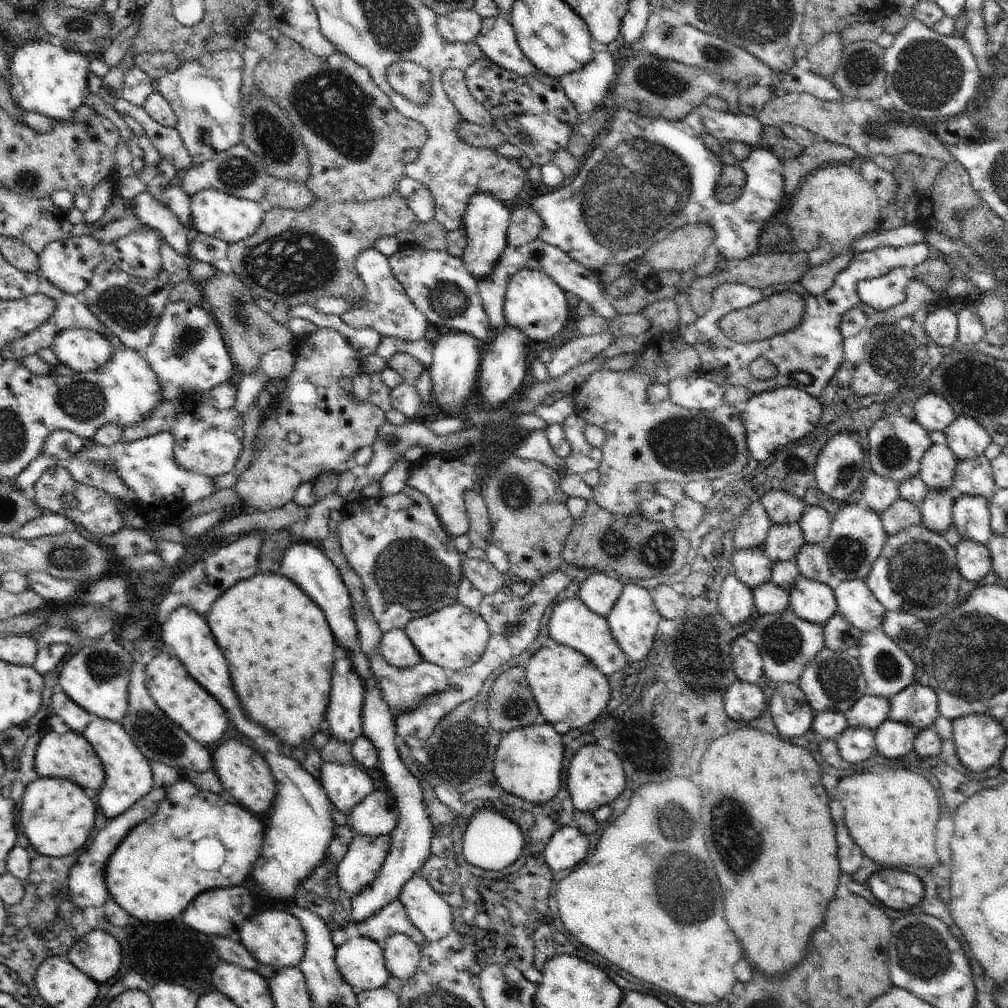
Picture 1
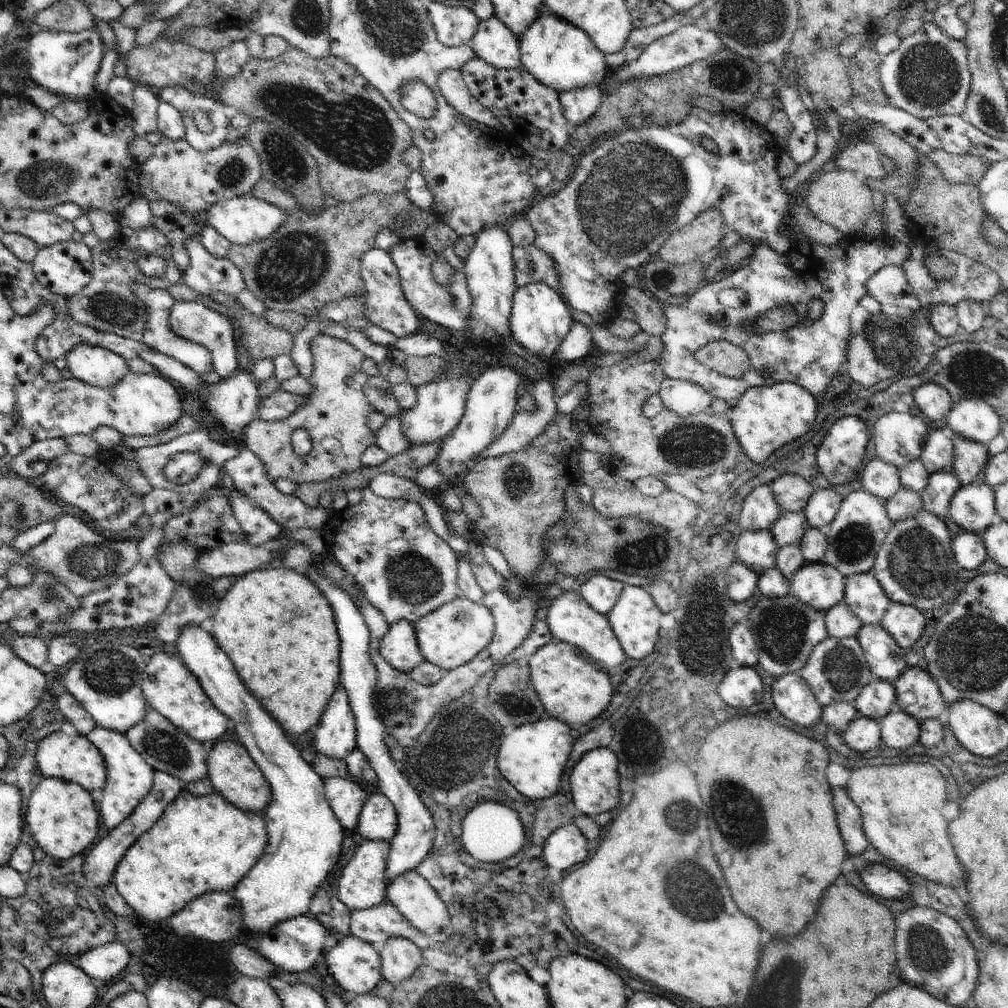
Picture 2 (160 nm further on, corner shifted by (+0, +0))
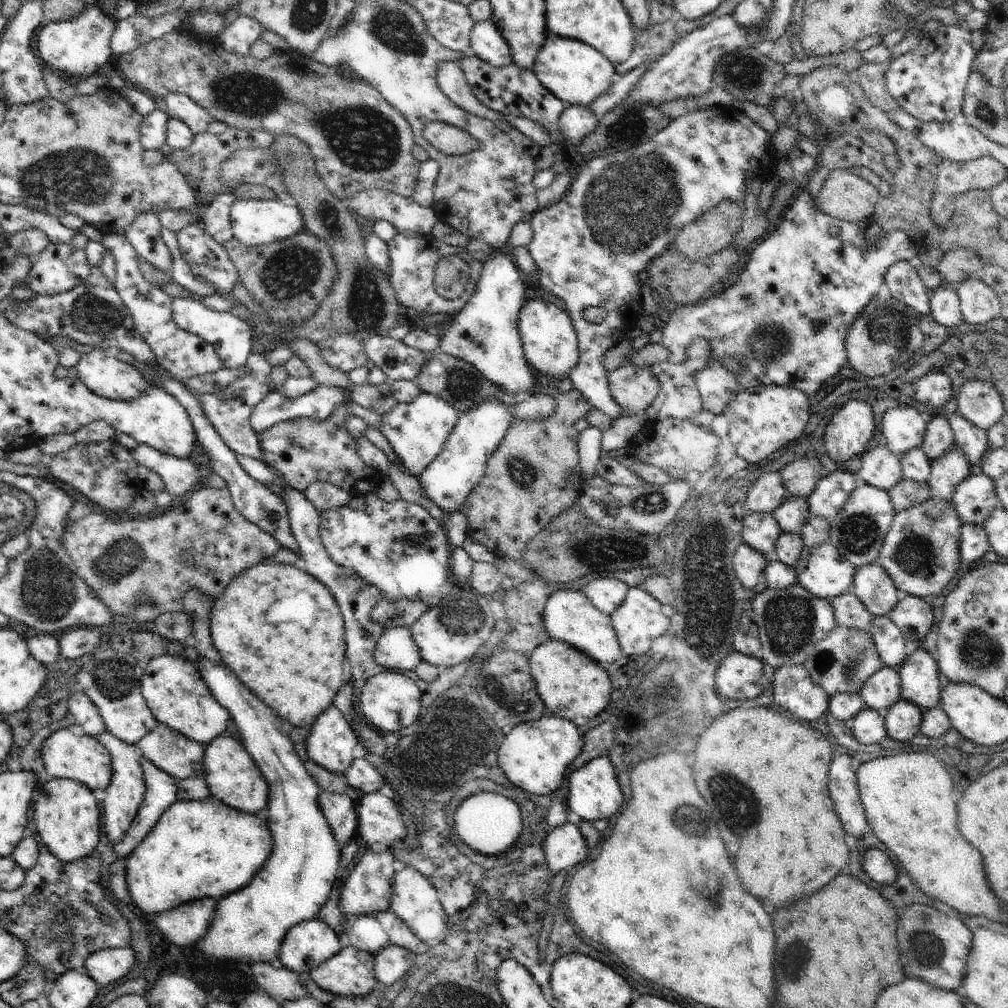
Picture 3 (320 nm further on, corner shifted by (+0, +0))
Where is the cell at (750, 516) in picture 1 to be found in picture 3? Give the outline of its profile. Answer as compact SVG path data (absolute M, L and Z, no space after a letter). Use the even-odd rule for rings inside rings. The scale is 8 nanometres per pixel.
M781 471L770 472L756 480L756 484L750 488L746 498L746 510L748 513L772 513L787 498L783 474Z

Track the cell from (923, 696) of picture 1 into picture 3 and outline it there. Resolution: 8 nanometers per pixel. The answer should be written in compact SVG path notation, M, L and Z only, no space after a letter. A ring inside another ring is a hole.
M911 647L909 657L899 668L901 698L918 705L923 712L941 699L944 679L937 660L923 647Z

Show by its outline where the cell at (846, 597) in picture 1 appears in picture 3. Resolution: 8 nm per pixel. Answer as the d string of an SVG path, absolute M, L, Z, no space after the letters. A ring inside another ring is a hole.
M877 562L856 571L848 592L854 593L875 617L887 615L906 596Z

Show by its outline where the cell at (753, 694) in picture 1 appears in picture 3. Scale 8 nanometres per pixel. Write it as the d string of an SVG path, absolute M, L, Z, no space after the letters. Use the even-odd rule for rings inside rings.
M732 651L722 660L715 676L717 691L728 698L750 700L761 695L760 678L764 664L759 655L747 655Z

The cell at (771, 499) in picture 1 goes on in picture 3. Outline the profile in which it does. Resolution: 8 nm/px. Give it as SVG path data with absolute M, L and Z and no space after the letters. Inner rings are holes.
M819 457L810 460L810 458L800 458L798 462L788 464L781 470L783 481L787 492L790 495L798 495L807 499L818 479L818 470L822 468Z

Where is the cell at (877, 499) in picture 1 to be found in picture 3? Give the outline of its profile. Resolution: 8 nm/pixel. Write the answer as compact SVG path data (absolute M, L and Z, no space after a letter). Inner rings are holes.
M877 445L861 455L861 466L856 475L863 484L889 491L902 479L901 457L894 454L894 451L890 450L886 445Z

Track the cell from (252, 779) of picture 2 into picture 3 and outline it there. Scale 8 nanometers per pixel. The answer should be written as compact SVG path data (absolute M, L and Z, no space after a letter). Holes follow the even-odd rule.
M220 735L205 745L203 758L204 778L213 797L228 806L248 814L265 813L269 801L269 784L258 768L252 755L245 749L243 742L232 736Z

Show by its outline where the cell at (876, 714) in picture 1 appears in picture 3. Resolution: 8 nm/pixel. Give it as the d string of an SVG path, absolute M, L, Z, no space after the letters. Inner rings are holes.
M883 665L864 683L860 694L868 707L888 709L901 698L900 667Z

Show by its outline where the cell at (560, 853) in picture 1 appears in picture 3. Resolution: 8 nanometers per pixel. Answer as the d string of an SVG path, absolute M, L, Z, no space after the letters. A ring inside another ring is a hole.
M565 822L551 830L544 841L544 854L554 872L572 869L582 862L588 854L588 848L578 825Z

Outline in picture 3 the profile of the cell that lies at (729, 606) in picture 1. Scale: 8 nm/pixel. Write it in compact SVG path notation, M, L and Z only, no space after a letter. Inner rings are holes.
M744 544L738 547L733 556L733 567L740 582L748 588L758 584L758 577L765 570L768 563L767 558L761 553Z

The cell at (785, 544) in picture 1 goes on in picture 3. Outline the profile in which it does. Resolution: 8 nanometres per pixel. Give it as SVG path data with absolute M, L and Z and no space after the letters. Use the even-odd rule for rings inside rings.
M788 494L788 498L773 510L773 517L784 533L800 535L811 516L807 499L798 495Z

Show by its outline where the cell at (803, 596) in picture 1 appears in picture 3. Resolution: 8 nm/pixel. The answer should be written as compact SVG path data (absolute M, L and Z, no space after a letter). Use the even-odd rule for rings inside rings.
M830 542L812 550L804 546L795 569L798 583L818 598L828 600L848 592L857 571Z

